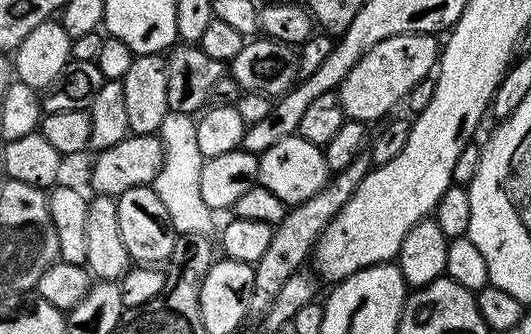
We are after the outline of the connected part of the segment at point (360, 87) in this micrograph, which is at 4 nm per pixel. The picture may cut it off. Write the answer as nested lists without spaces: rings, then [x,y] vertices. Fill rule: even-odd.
[[[399,33],[374,43],[342,79],[340,102],[345,118],[373,123],[379,117],[387,118],[396,104],[403,102],[411,89],[426,79],[437,68],[441,42],[431,33]]]

